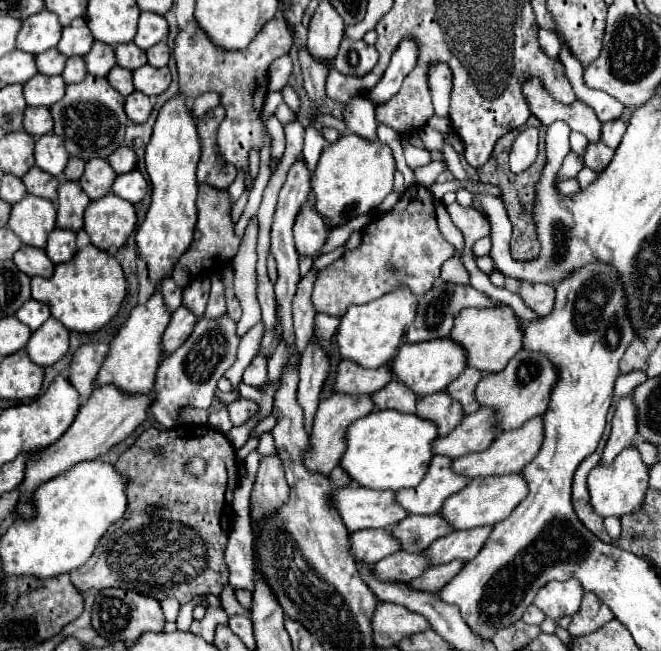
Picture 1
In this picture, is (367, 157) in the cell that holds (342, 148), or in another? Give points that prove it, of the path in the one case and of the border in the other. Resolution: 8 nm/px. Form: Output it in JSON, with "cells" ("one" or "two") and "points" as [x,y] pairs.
{"cells":"one","points":[[355,154]]}

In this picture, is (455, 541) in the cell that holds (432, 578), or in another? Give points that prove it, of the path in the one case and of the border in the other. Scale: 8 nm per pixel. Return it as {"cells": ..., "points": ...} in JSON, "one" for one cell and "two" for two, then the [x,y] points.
{"cells":"two","points":[[431,566],[450,563],[451,561],[457,559],[466,562]]}

